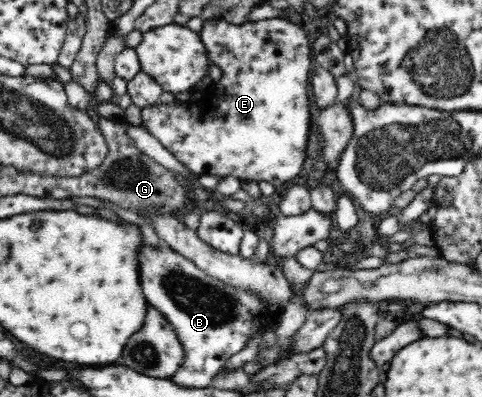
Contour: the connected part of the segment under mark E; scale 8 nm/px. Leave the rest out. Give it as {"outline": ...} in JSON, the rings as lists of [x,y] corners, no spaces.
{"outline":[[[286,17],[272,19],[264,19],[264,21],[256,21],[256,23],[246,23],[240,25],[230,25],[225,21],[204,21],[203,30],[200,33],[202,42],[205,44],[211,62],[214,66],[220,67],[224,76],[218,83],[214,83],[211,90],[203,92],[204,98],[198,100],[191,100],[187,103],[174,104],[172,106],[157,104],[153,107],[146,107],[142,110],[143,122],[141,126],[154,134],[174,157],[181,161],[190,171],[197,176],[211,175],[211,176],[231,176],[241,182],[262,180],[270,182],[272,186],[282,186],[289,183],[296,176],[302,173],[302,167],[306,163],[306,153],[308,154],[308,147],[310,139],[314,139],[315,131],[315,113],[310,108],[310,93],[308,93],[308,76],[312,75],[314,62],[311,45],[308,43],[306,33],[296,27],[296,24],[290,23]]]}

